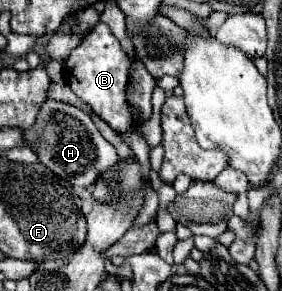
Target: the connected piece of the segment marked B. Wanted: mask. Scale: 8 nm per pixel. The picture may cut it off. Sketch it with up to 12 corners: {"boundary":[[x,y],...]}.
{"boundary":[[105,22],[69,54],[65,82],[115,132],[133,128],[131,60]]}

